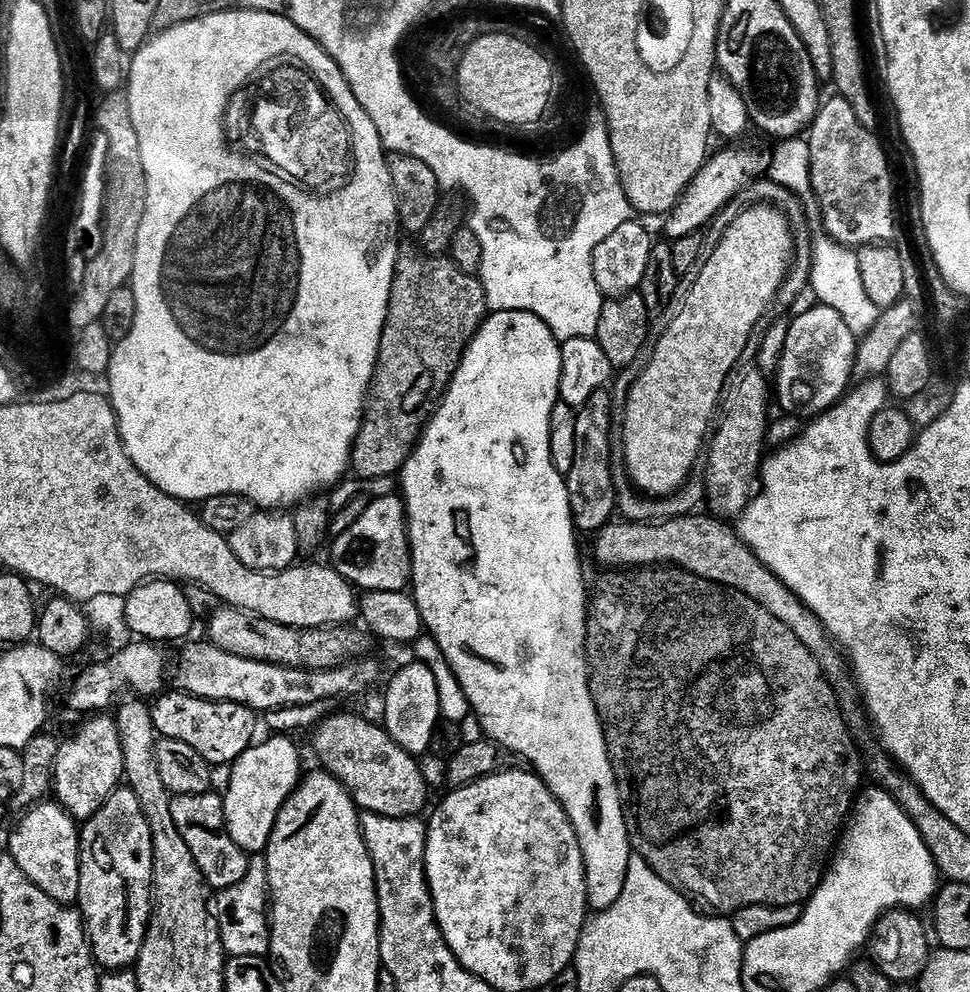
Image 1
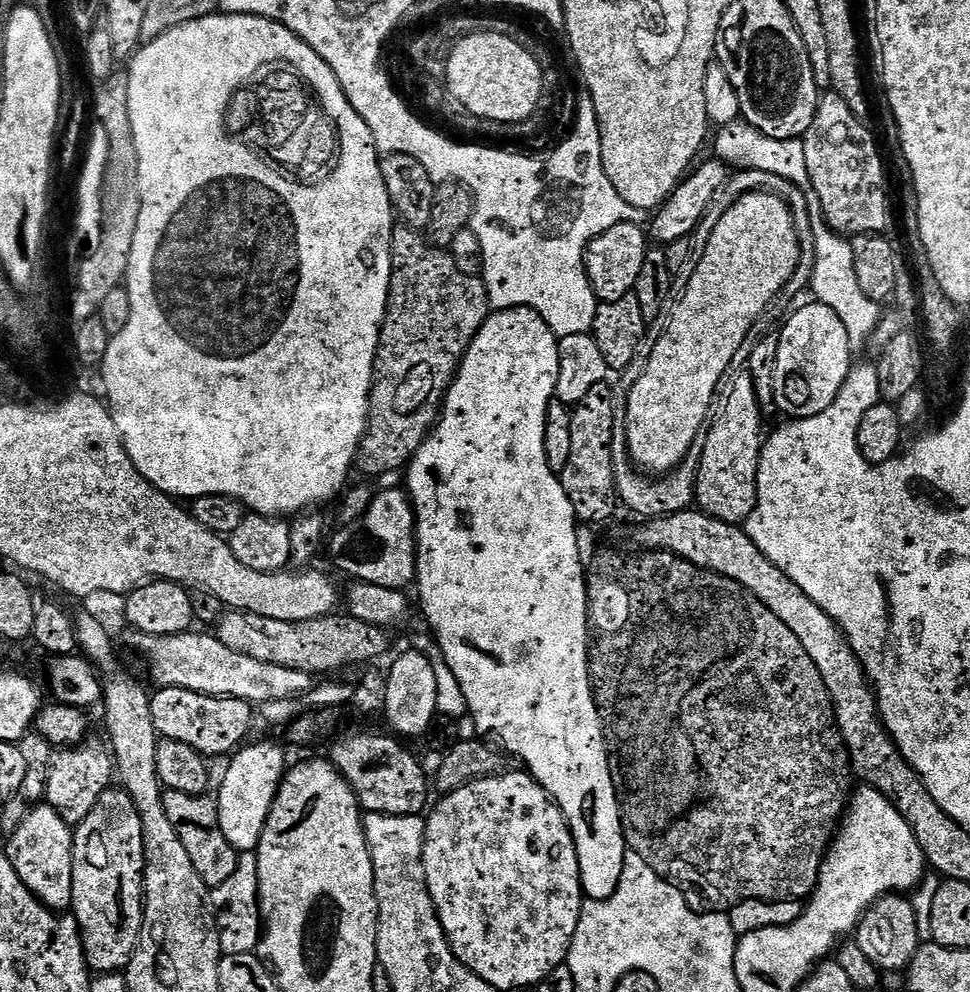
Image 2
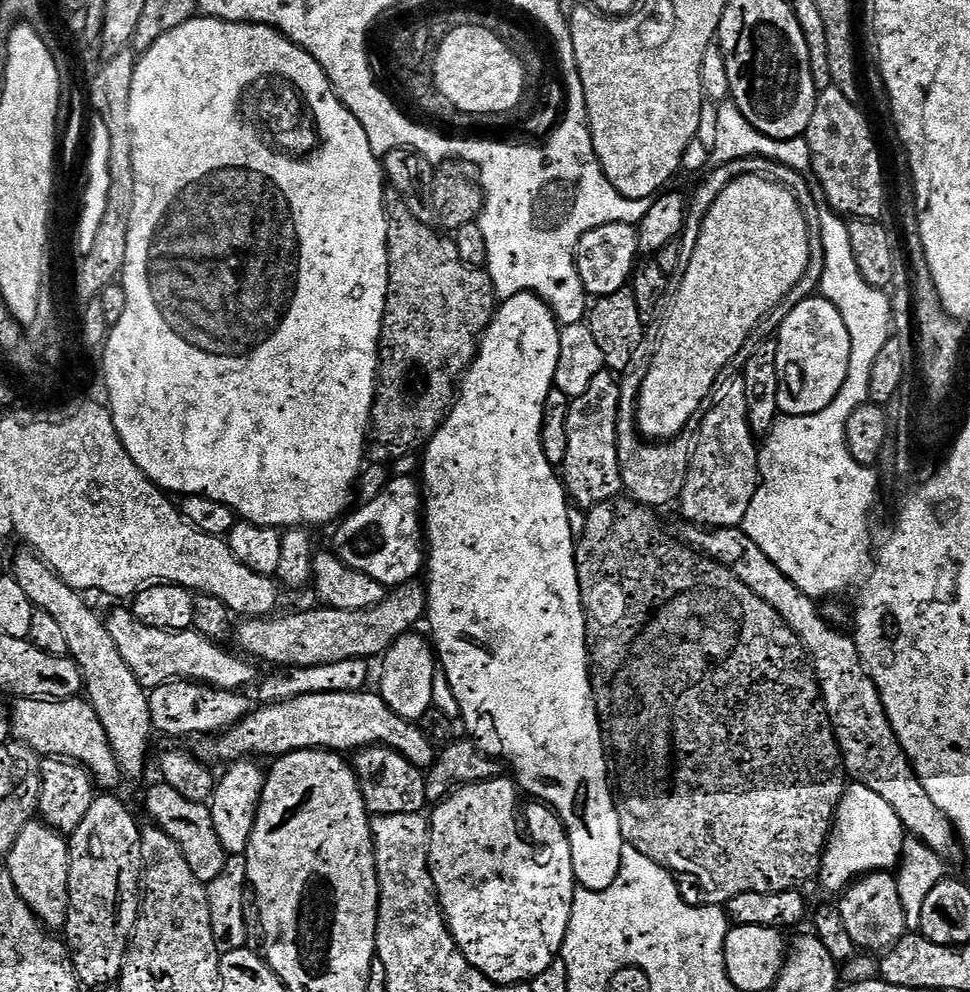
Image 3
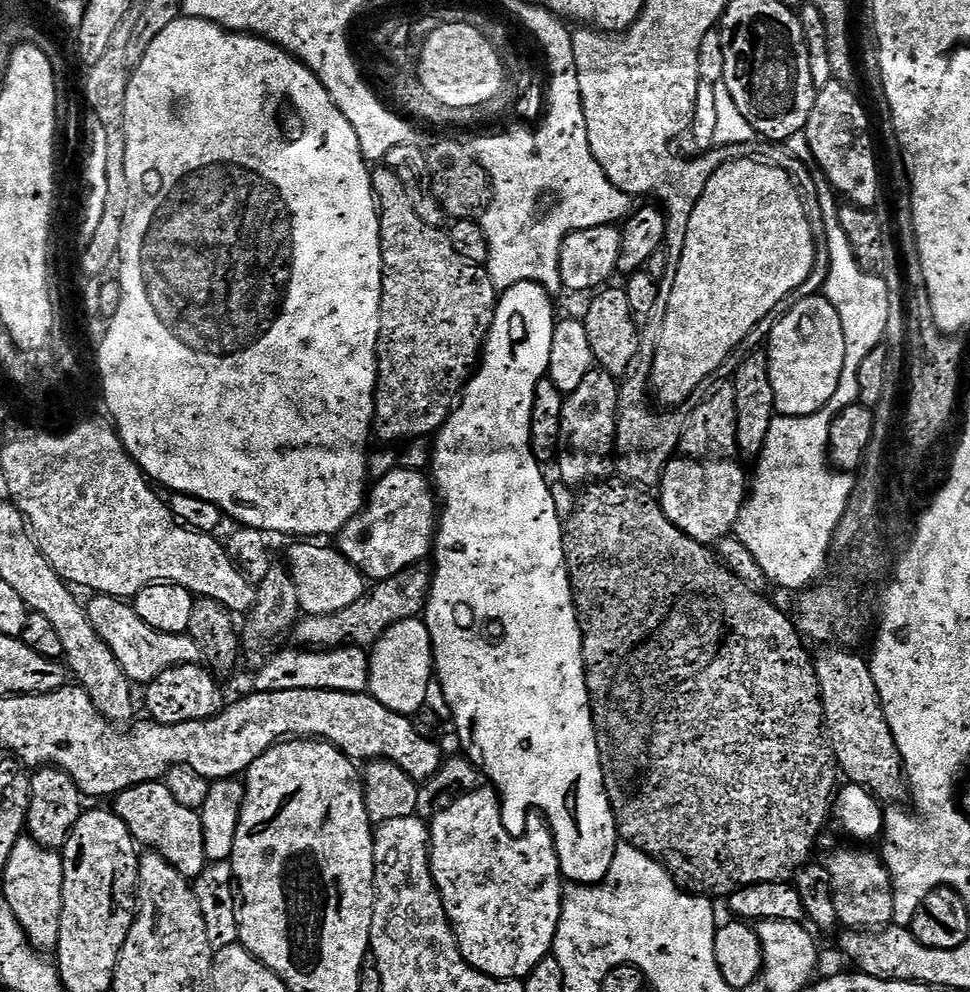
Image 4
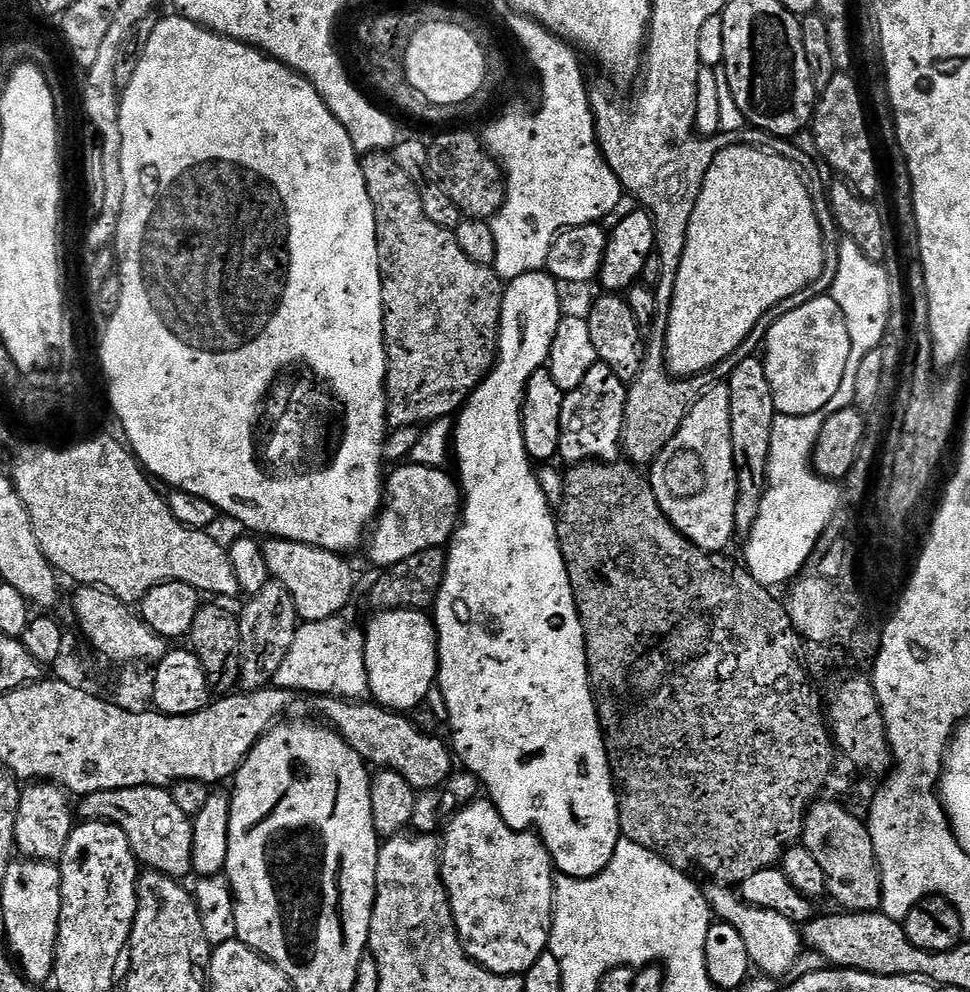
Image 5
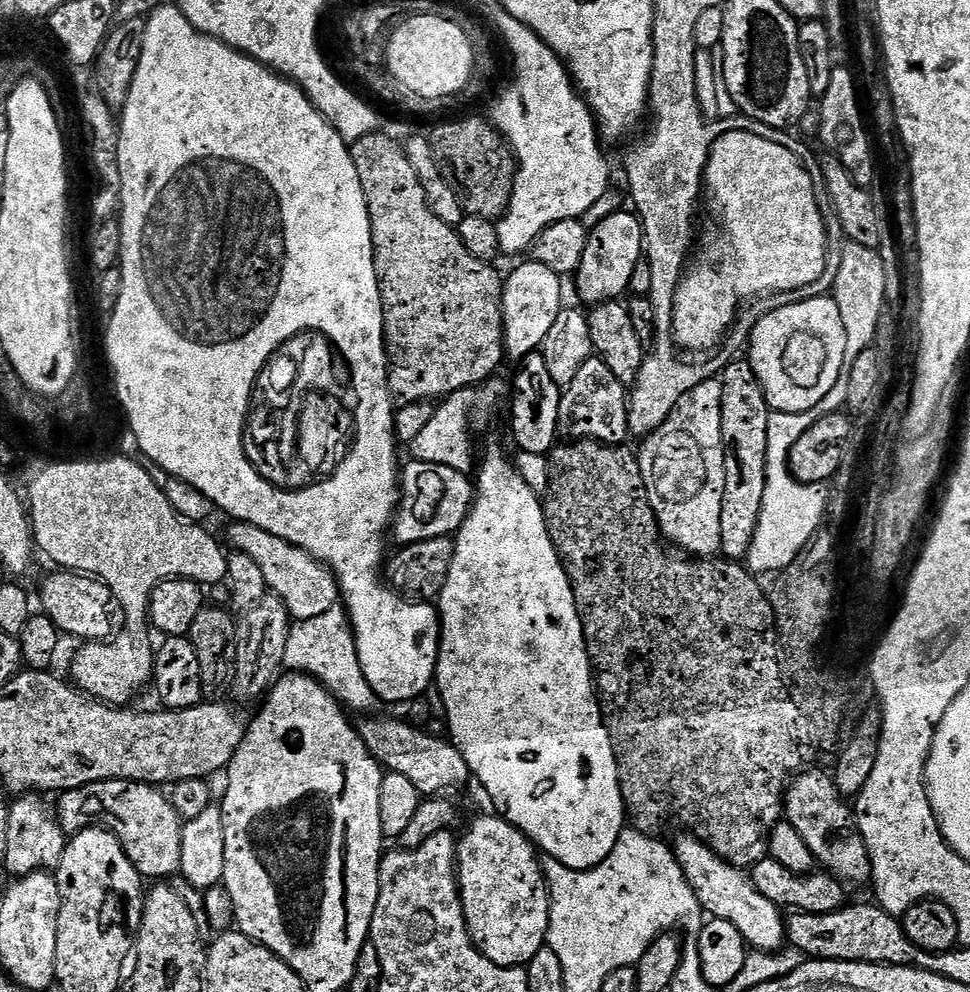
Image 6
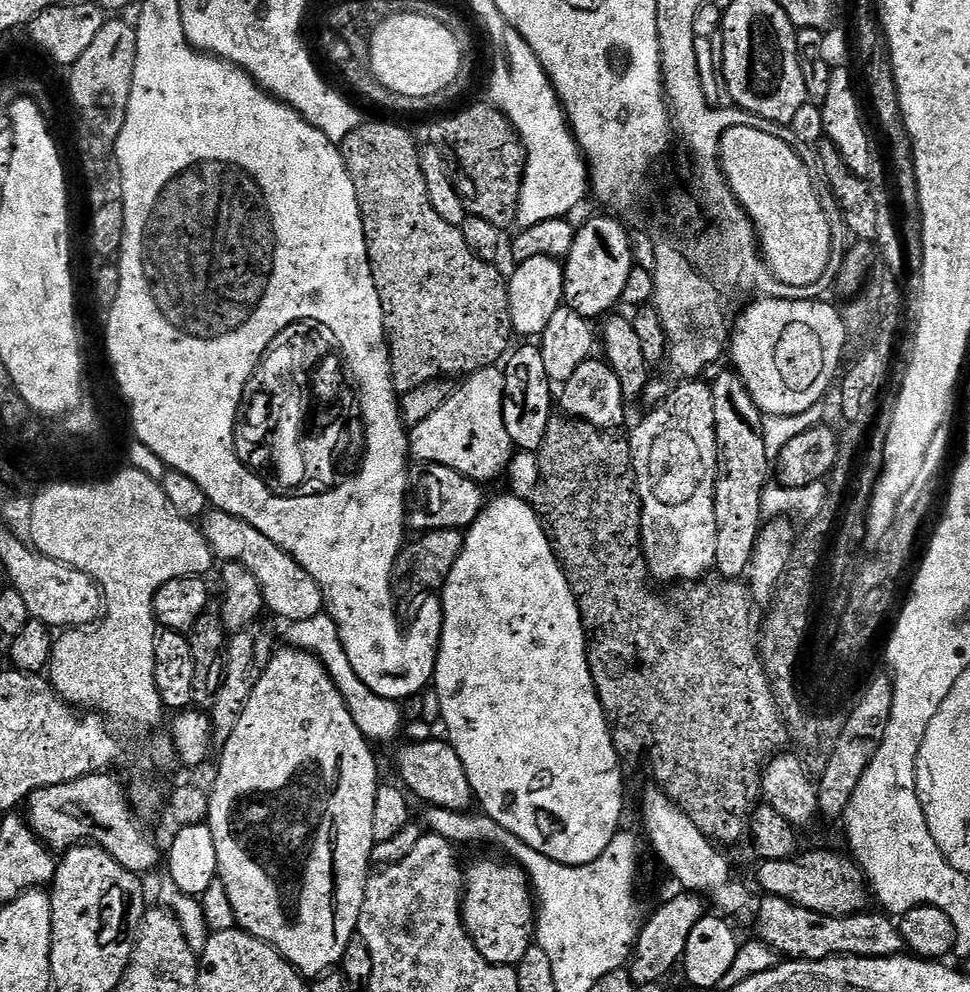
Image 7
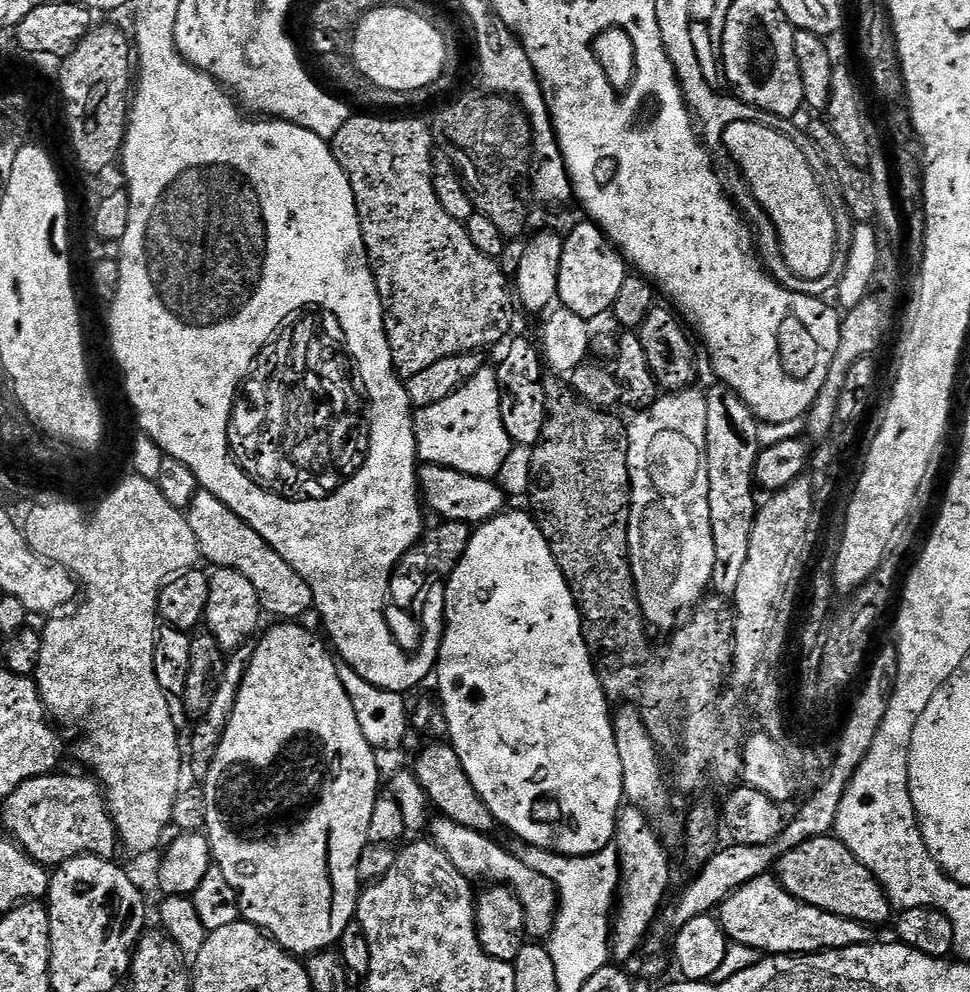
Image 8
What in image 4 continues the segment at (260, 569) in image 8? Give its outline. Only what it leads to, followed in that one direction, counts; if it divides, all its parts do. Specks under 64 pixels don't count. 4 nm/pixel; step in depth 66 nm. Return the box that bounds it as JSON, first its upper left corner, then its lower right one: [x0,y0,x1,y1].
[286,542,366,616]

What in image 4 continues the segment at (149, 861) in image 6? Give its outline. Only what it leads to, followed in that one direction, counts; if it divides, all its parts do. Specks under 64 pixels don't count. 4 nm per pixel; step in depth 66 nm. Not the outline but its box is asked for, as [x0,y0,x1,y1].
[114,782,210,876]

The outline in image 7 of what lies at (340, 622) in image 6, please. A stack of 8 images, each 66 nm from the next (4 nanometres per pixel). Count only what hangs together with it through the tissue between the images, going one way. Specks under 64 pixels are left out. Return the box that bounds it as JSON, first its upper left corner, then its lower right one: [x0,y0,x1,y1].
[287,614,404,741]

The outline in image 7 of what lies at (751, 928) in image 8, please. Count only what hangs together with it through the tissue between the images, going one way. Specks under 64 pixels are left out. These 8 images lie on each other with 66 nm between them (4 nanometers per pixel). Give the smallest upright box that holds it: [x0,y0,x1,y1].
[758,895,905,960]

